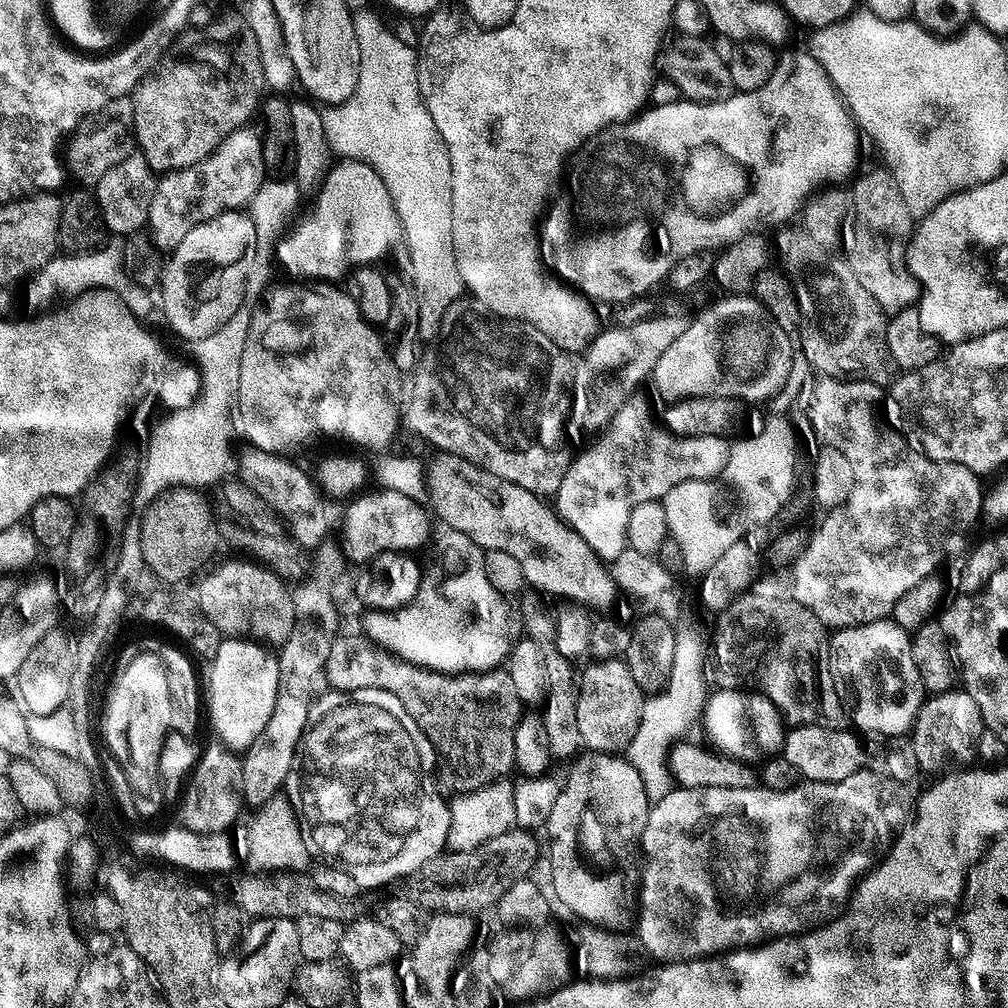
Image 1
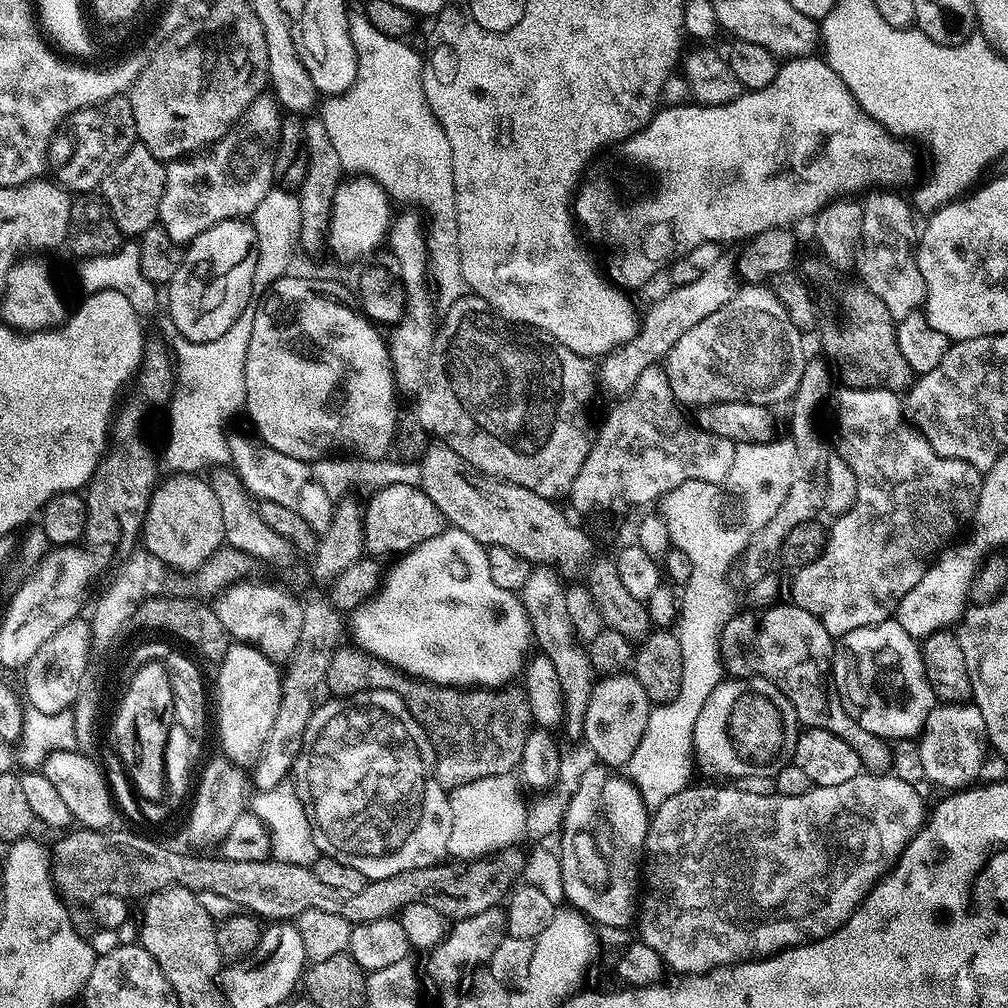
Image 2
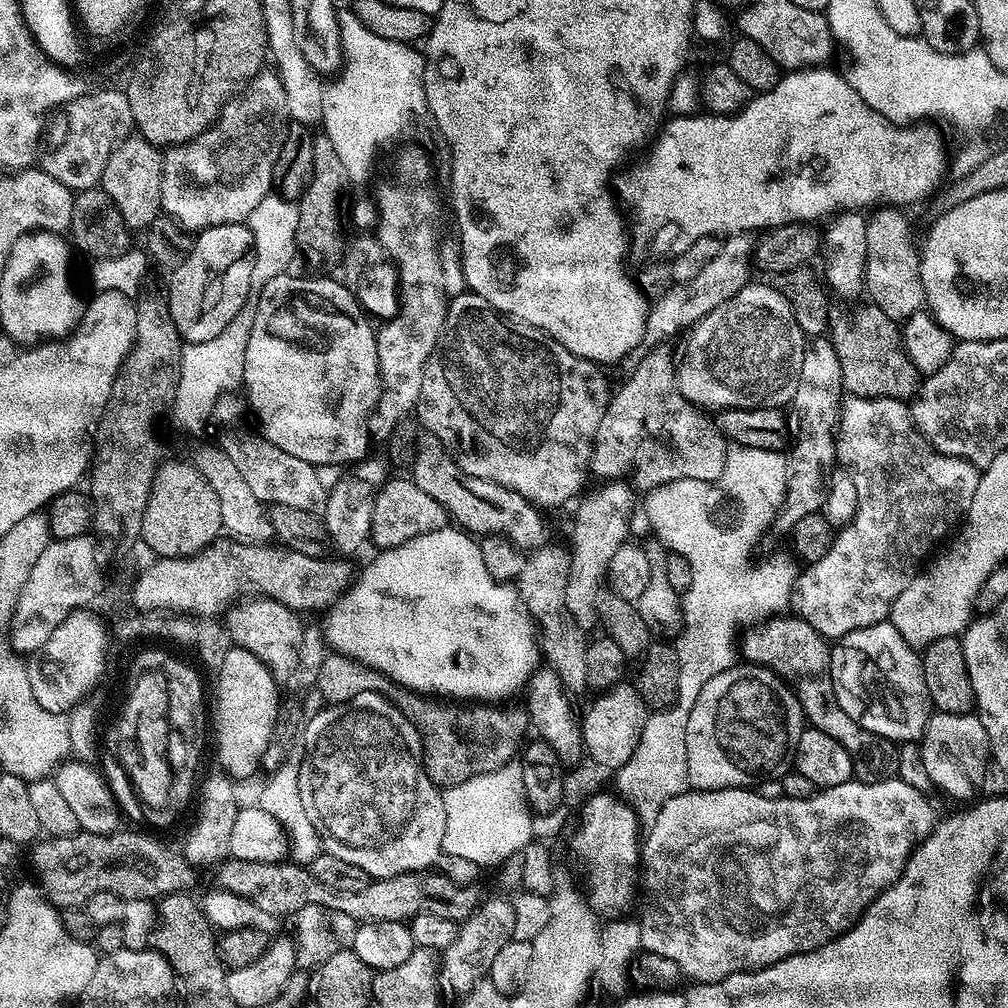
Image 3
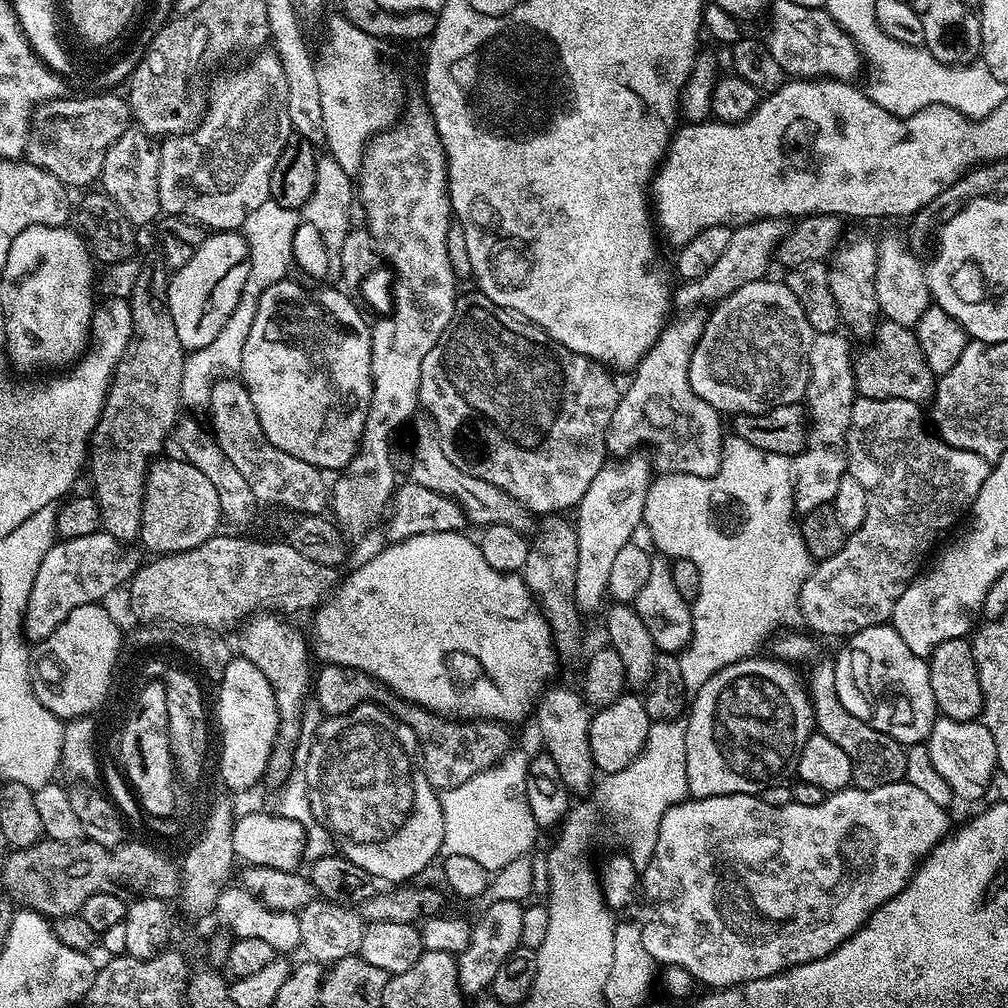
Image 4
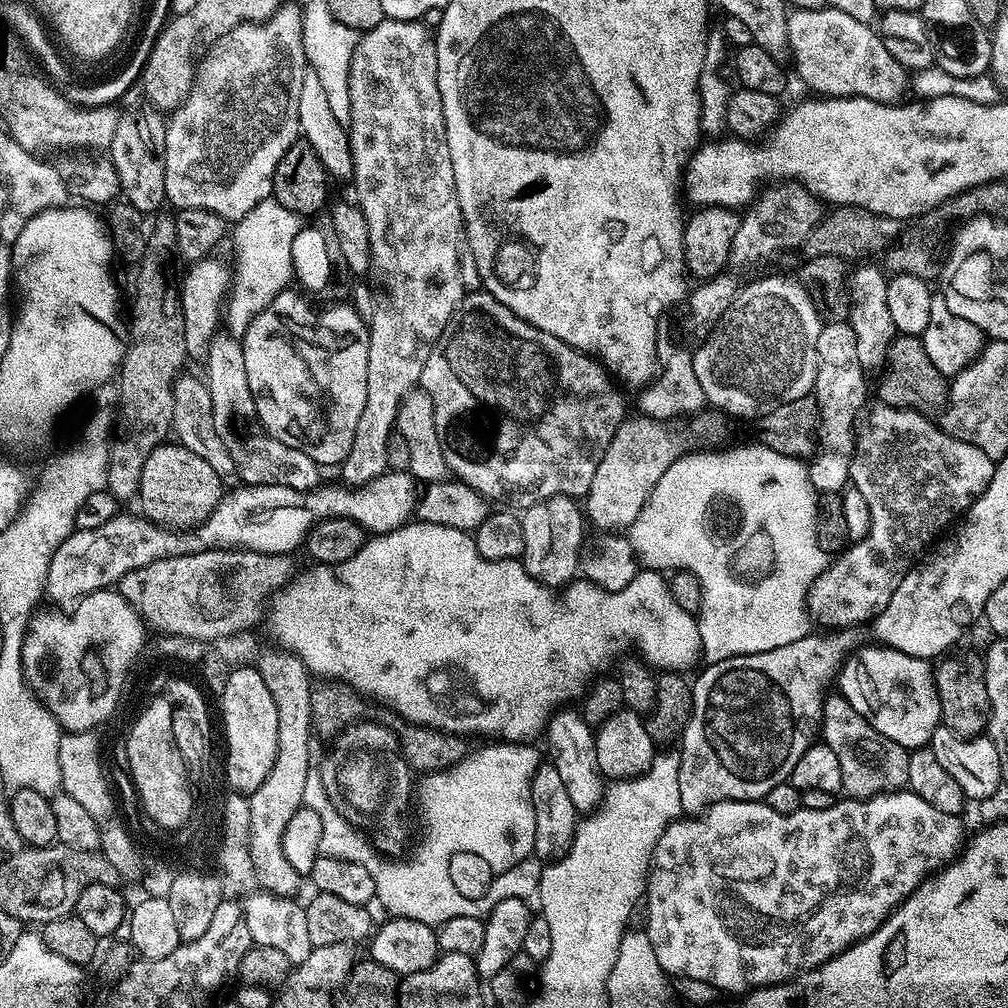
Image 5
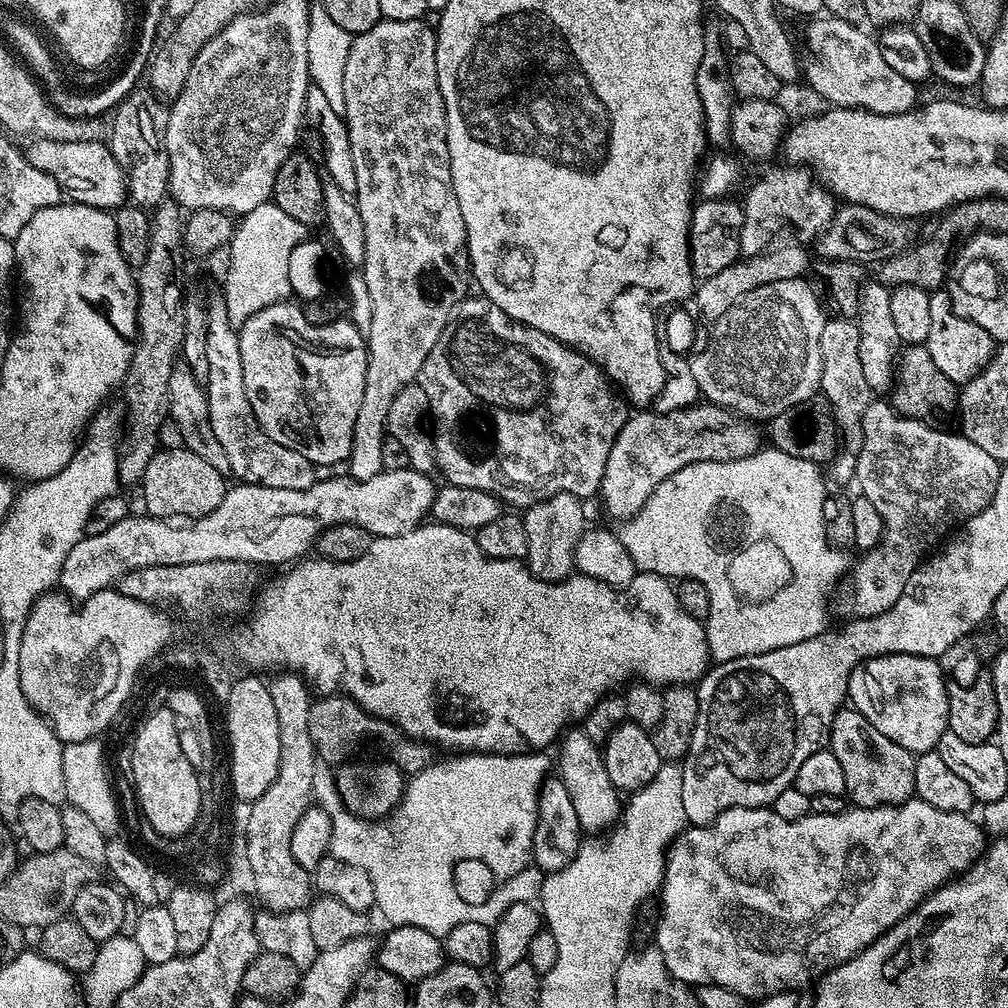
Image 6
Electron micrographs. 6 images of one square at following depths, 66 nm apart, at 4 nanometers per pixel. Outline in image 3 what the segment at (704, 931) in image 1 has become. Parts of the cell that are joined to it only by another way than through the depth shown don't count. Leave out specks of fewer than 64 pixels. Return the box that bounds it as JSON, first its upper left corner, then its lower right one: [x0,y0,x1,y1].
[638,778,938,984]

